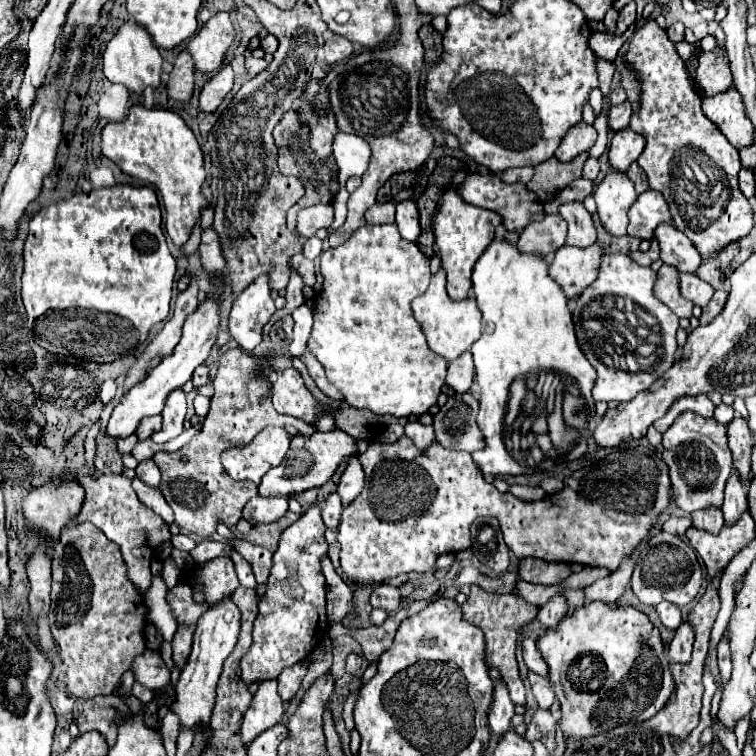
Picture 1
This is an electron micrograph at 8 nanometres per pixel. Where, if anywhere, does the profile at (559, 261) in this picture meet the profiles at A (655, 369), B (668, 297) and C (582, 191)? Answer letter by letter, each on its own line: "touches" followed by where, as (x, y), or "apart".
A: touches (593, 280)
B: apart
C: apart

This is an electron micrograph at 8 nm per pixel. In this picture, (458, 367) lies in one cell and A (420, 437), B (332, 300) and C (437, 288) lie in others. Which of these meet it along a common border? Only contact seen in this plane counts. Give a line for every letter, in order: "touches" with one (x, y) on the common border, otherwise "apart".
A: apart
B: touches (445, 374)
C: touches (459, 356)

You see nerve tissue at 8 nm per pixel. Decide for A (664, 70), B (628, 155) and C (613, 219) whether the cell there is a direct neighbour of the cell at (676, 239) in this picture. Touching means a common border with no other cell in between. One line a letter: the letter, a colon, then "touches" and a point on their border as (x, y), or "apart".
A: touches (688, 239)
B: apart
C: apart

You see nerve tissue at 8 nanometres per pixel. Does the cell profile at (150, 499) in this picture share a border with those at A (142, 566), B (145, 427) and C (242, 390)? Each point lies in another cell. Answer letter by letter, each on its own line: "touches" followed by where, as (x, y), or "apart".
A: touches (146, 504)
B: apart
C: touches (167, 503)

